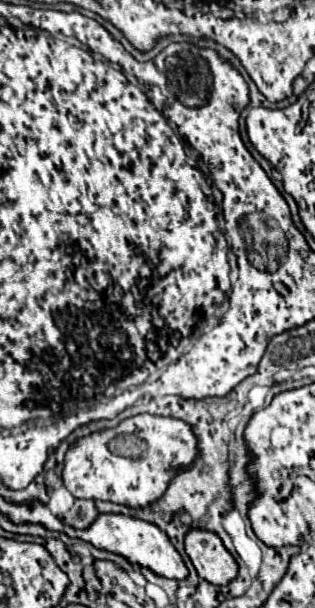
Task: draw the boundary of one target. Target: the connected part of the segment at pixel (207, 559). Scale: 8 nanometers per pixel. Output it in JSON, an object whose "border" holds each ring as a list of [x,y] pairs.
{"border":[[[190,528],[186,534],[186,554],[198,576],[212,584],[224,586],[238,576],[238,564],[216,532]]]}

